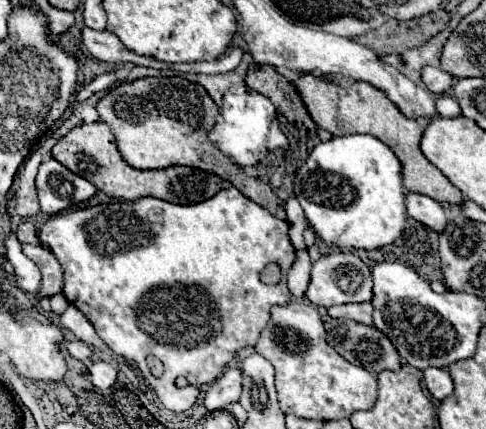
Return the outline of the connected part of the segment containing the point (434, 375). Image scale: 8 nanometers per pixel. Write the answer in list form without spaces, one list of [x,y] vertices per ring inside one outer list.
[[[433,366],[427,368],[425,386],[437,400],[443,400],[443,398],[451,396],[451,392],[453,392],[453,380],[445,368],[433,368]]]

